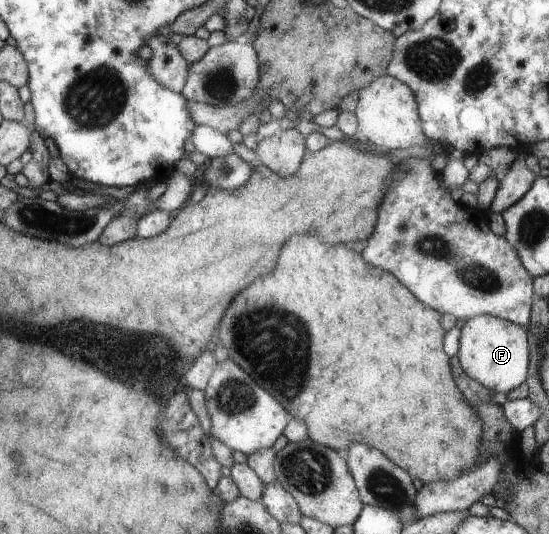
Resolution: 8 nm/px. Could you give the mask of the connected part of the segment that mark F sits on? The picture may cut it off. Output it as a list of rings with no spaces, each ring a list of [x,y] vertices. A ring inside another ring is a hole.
[[[478,315],[465,321],[459,342],[459,364],[476,382],[494,393],[509,393],[529,378],[529,333],[510,321],[490,315]]]

